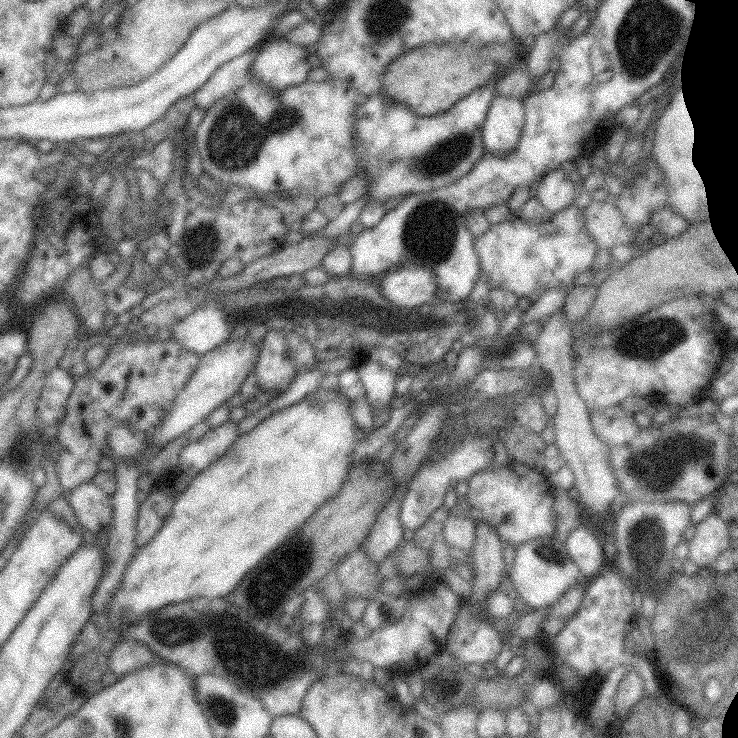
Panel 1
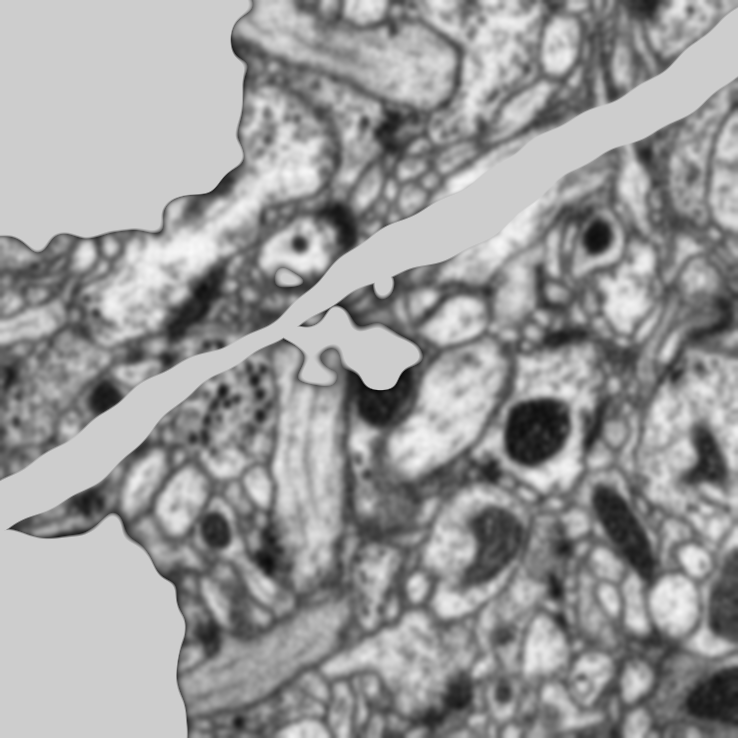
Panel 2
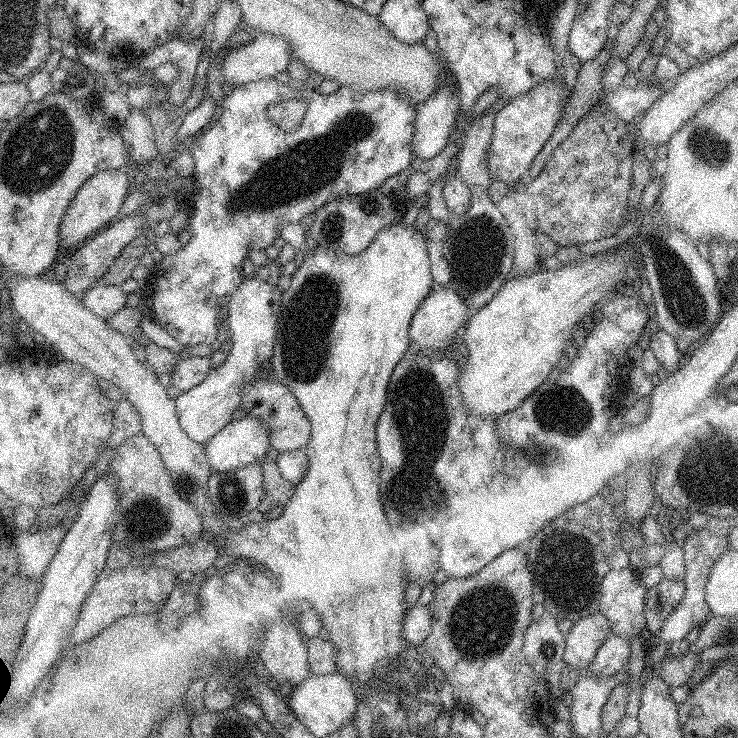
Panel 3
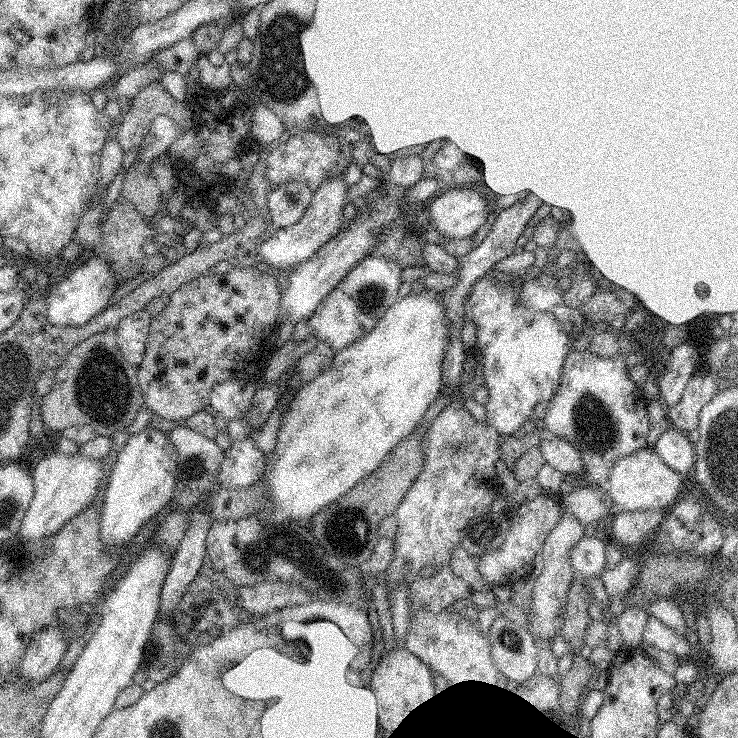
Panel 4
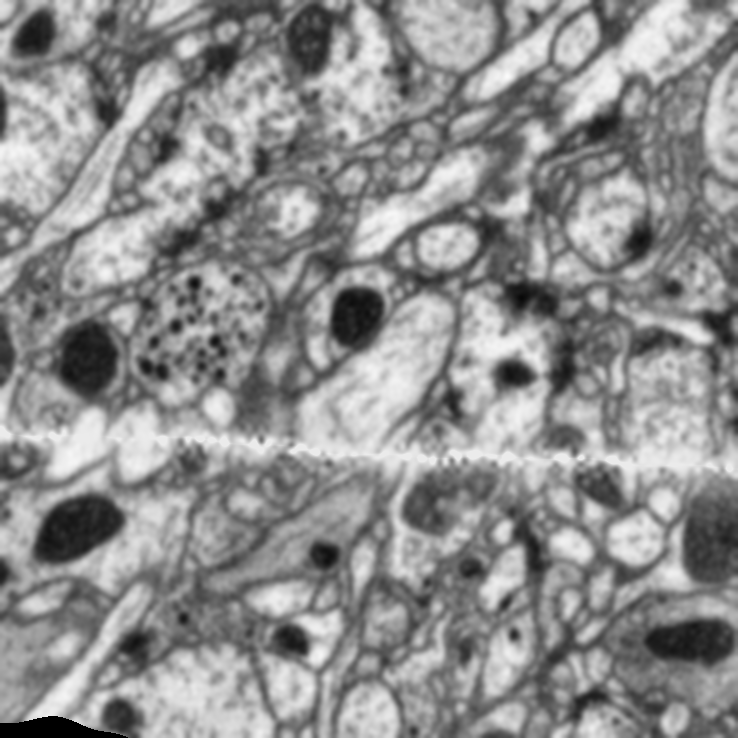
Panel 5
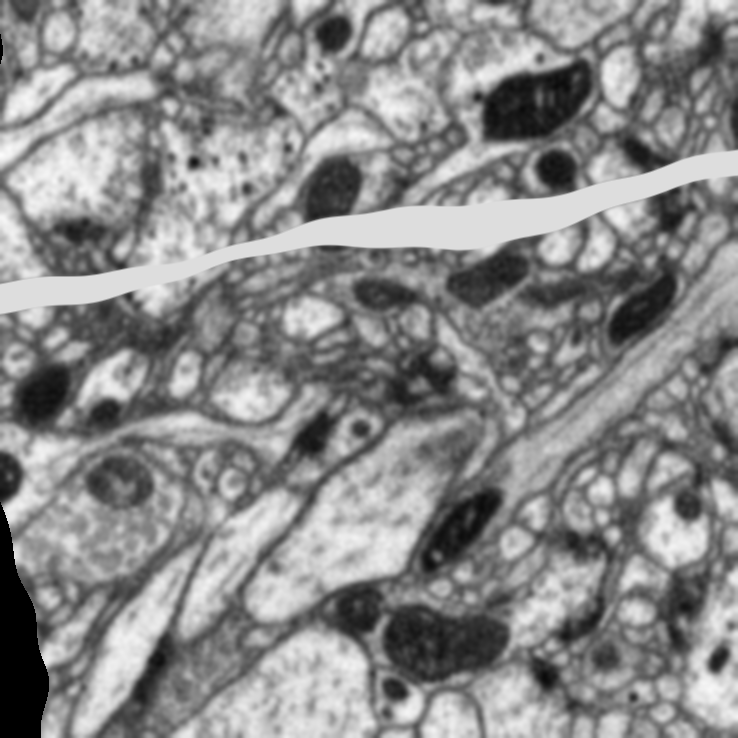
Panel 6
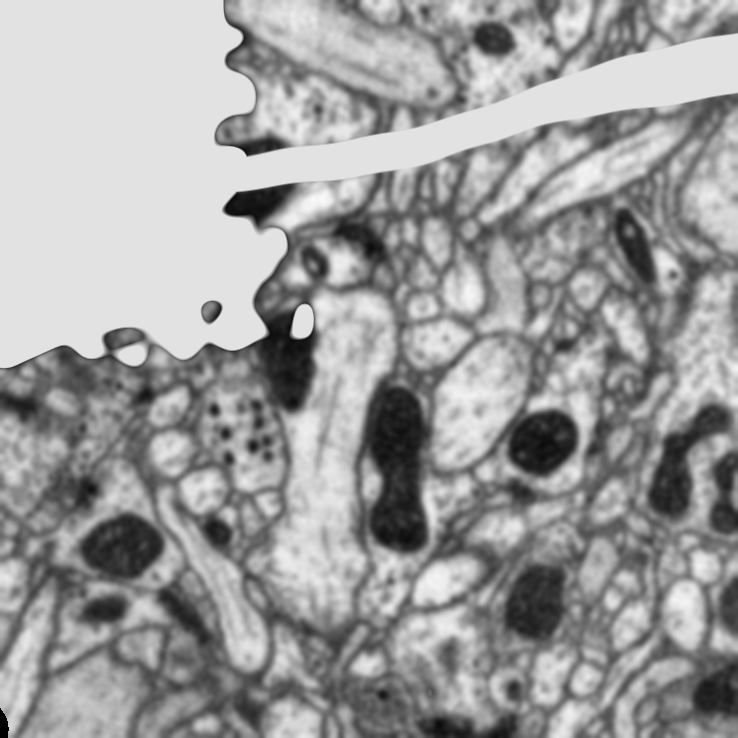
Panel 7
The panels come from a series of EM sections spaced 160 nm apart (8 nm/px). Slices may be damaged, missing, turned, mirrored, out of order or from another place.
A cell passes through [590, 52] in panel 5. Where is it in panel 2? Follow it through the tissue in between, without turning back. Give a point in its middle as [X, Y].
[560, 44]

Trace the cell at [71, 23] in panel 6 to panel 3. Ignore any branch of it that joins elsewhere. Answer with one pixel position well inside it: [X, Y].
[6, 102]

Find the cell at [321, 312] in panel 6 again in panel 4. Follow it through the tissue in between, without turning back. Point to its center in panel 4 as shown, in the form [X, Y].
[293, 245]

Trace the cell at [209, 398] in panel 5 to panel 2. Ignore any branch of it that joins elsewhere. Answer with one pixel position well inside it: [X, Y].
[257, 483]

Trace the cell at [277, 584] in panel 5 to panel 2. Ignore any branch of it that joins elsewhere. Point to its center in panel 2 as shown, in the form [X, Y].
[423, 667]

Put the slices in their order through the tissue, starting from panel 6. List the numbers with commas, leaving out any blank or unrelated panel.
6, 1, 4, 5, 2, 7, 3

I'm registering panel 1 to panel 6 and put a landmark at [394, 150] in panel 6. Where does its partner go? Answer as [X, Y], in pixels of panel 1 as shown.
[268, 207]

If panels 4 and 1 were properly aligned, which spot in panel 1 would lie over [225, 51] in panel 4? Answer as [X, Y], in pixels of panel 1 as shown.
[177, 114]

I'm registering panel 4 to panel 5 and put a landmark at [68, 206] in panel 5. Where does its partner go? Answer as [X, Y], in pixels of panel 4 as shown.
[71, 231]

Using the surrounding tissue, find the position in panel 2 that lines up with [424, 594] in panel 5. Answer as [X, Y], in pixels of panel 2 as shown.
[445, 658]

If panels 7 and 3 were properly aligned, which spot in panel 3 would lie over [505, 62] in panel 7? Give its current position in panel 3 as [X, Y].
[522, 70]

